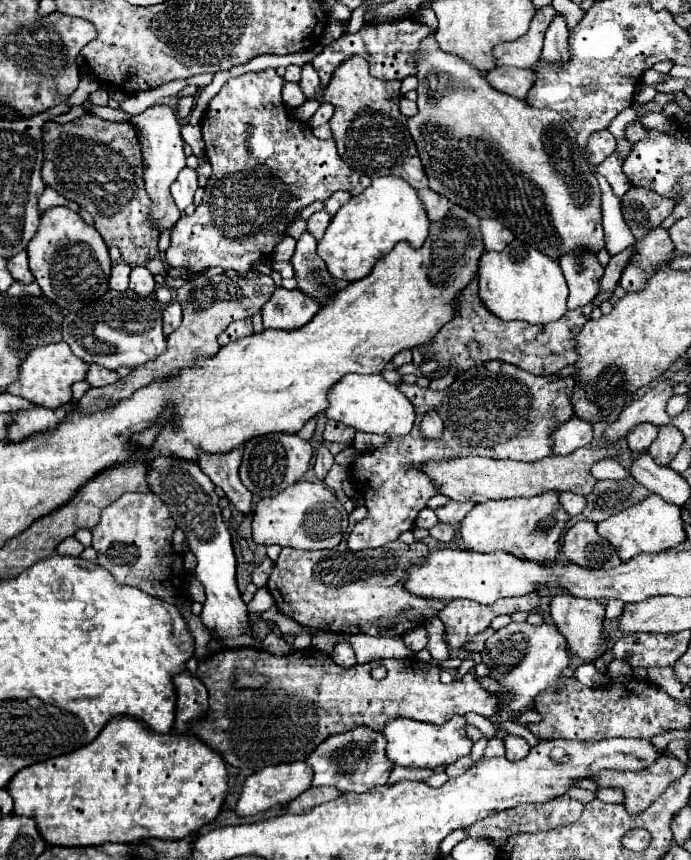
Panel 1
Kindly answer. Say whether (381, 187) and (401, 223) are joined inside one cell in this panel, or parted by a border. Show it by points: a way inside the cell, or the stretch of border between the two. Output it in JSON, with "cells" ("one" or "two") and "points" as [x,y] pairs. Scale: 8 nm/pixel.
{"cells":"one","points":[[388,207]]}

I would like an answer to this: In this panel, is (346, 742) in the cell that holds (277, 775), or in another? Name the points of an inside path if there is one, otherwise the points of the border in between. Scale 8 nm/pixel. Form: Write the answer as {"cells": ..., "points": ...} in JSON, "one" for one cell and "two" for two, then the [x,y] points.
{"cells":"two","points":[[305,761],[305,763],[311,768],[311,787]]}

